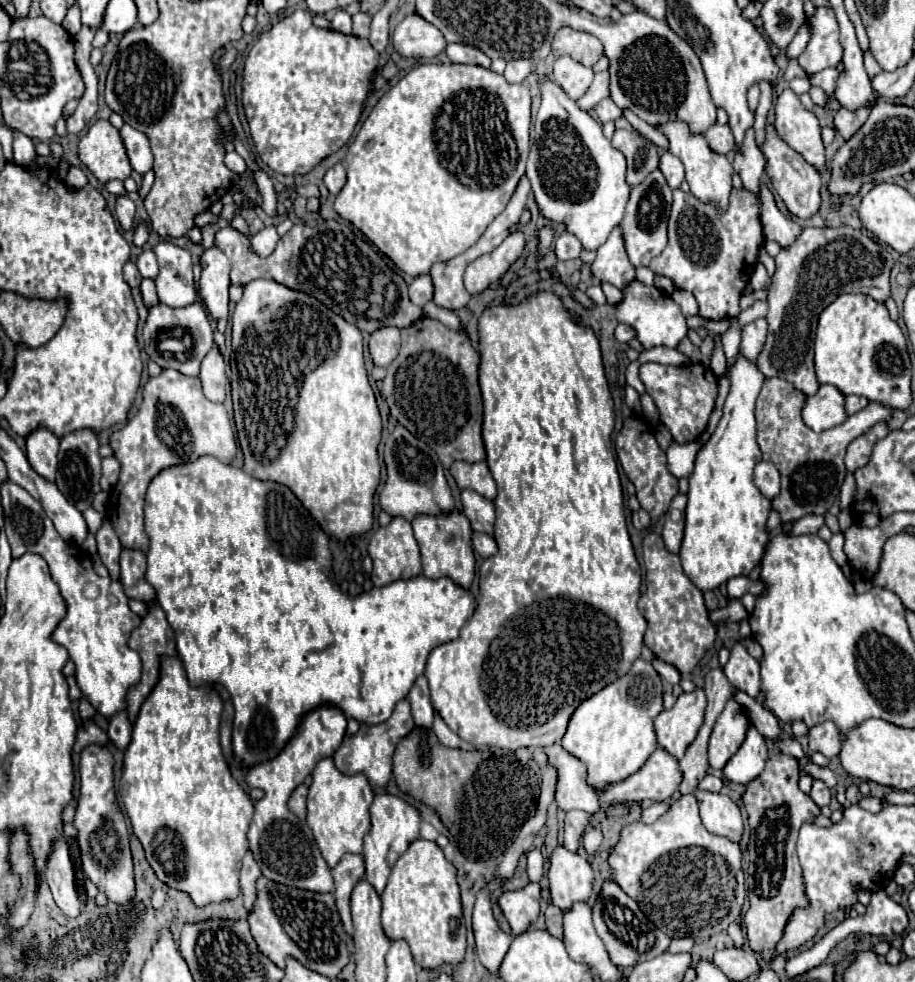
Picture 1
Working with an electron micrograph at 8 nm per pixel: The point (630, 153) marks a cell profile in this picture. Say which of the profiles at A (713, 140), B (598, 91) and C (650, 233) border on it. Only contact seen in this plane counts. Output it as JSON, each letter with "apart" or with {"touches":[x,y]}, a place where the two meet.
{"A":"apart","B":"apart","C":{"touches":[645,177]}}

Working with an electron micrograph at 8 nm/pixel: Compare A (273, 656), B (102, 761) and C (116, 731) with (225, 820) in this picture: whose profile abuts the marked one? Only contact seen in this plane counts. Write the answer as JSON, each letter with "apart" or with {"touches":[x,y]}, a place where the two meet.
{"A":{"touches":[187,677]},"B":{"touches":[117,793]},"C":{"touches":[131,737]}}

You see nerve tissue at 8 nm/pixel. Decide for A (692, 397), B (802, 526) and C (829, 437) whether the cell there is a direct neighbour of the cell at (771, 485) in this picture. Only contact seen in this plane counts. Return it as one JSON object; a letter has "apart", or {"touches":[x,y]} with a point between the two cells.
{"A":"apart","B":"apart","C":{"touches":[778,473]}}

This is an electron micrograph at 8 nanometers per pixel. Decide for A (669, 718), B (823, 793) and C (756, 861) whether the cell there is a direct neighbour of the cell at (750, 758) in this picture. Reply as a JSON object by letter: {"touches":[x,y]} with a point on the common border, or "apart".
{"A":"apart","B":"apart","C":{"touches":[761,771]}}

